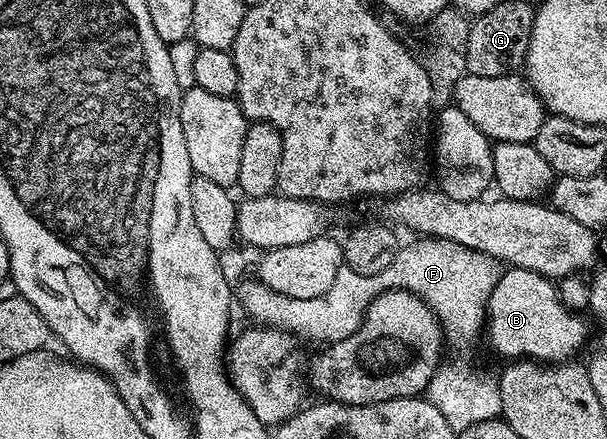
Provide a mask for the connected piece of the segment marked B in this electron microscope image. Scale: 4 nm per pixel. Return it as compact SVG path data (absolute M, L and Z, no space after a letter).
M507 268L490 296L488 333L490 345L505 359L529 359L539 363L566 363L586 341L586 325L567 305L559 286L551 278L527 269Z

